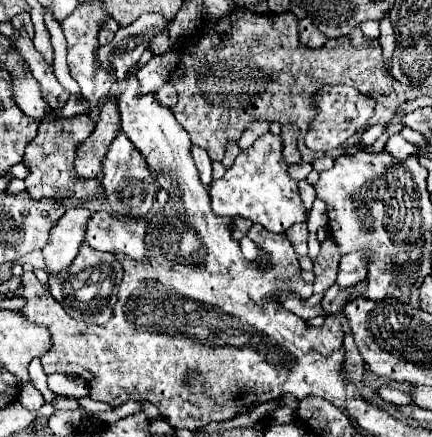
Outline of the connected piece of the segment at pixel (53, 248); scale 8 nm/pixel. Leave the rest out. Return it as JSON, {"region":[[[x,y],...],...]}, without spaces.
{"region":[[[83,206],[69,208],[63,218],[57,222],[55,230],[49,234],[49,242],[45,244],[43,258],[45,258],[45,270],[49,274],[59,274],[67,270],[85,238],[85,222],[89,220],[91,212]]]}

